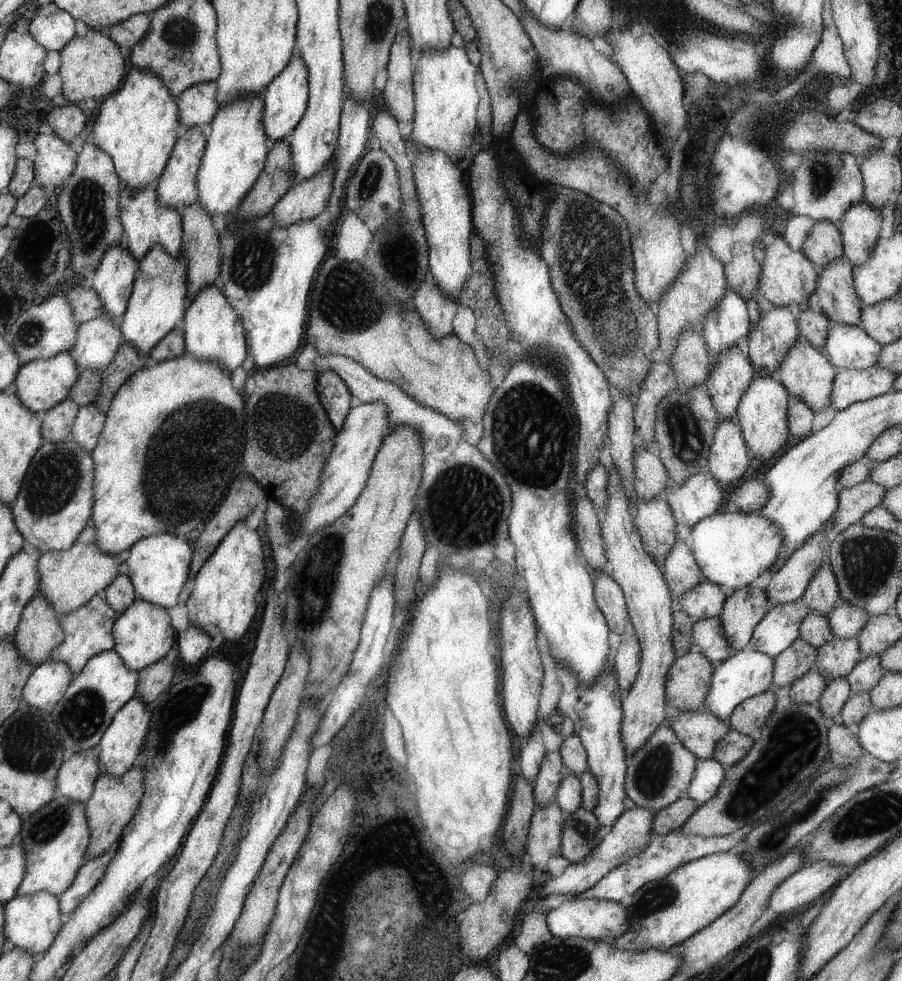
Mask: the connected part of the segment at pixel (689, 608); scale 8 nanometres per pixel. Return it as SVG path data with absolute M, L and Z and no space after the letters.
M710 581L700 583L686 595L674 599L675 607L686 611L696 621L721 615L726 595L720 586Z

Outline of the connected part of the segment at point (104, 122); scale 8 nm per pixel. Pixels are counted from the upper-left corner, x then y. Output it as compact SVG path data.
M132 67L119 90L100 102L92 142L106 151L114 162L122 183L131 189L147 189L158 183L171 158L180 130L178 98L164 80L150 69Z

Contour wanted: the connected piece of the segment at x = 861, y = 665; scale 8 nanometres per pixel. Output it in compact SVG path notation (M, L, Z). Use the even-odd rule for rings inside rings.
M871 655L863 658L851 671L845 676L848 684L851 685L851 694L868 693L871 688L880 682L880 679L885 675L881 665L881 657L878 655Z

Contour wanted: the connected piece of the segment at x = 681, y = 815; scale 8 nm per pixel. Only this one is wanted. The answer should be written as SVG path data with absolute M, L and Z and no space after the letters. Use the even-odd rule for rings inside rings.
M688 796L680 797L670 807L655 812L653 834L665 835L680 830L681 826L697 811L699 804Z

